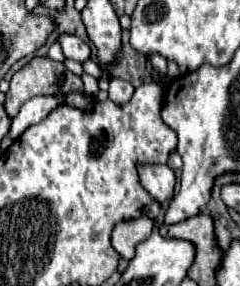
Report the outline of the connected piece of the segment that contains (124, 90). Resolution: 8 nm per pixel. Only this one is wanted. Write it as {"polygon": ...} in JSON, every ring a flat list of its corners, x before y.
{"polygon":[[113,78,111,82,109,82,109,100,111,102,115,102,117,106,123,106,123,104,127,104,129,100,131,100,131,96,133,96,133,86,131,86,131,82,127,82,127,80,121,80,121,78]]}

